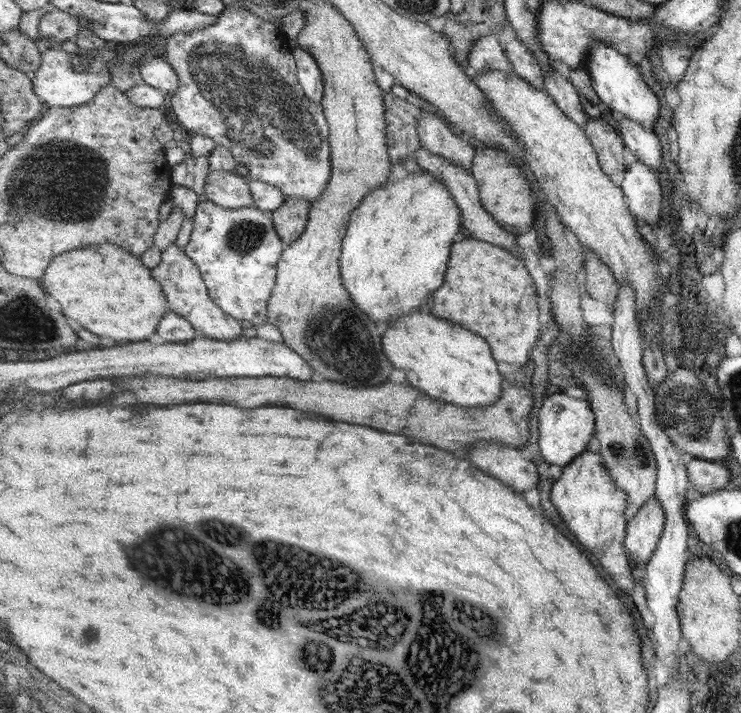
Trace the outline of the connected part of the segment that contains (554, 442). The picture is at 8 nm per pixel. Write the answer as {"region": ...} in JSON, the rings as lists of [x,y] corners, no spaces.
{"region":[[[553,389],[538,412],[538,444],[544,460],[565,468],[589,448],[591,436],[596,436],[596,414],[585,399],[572,398]]]}

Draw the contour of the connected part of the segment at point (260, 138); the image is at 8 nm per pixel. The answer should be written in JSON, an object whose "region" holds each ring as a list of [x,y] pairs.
{"region":[[[232,4],[218,14],[217,26],[169,36],[164,53],[179,77],[171,109],[187,131],[206,135],[216,146],[231,150],[237,163],[249,170],[246,176],[249,181],[266,182],[280,188],[287,196],[306,198],[312,203],[322,197],[333,170],[330,124],[322,105],[307,98],[298,79],[293,45],[279,25]]]}

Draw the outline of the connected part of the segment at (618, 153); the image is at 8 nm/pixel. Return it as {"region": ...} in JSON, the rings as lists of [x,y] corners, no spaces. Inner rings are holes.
{"region":[[[591,118],[584,130],[587,137],[592,140],[595,150],[598,150],[601,167],[607,175],[625,174],[629,170],[623,156],[625,143],[619,136],[620,132],[601,118]]]}

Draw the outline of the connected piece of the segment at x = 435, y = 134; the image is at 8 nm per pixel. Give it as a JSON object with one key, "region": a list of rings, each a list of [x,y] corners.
{"region":[[[425,108],[425,116],[419,120],[422,145],[436,155],[448,158],[453,164],[472,171],[479,146],[464,135],[457,136],[452,126],[443,119]]]}

